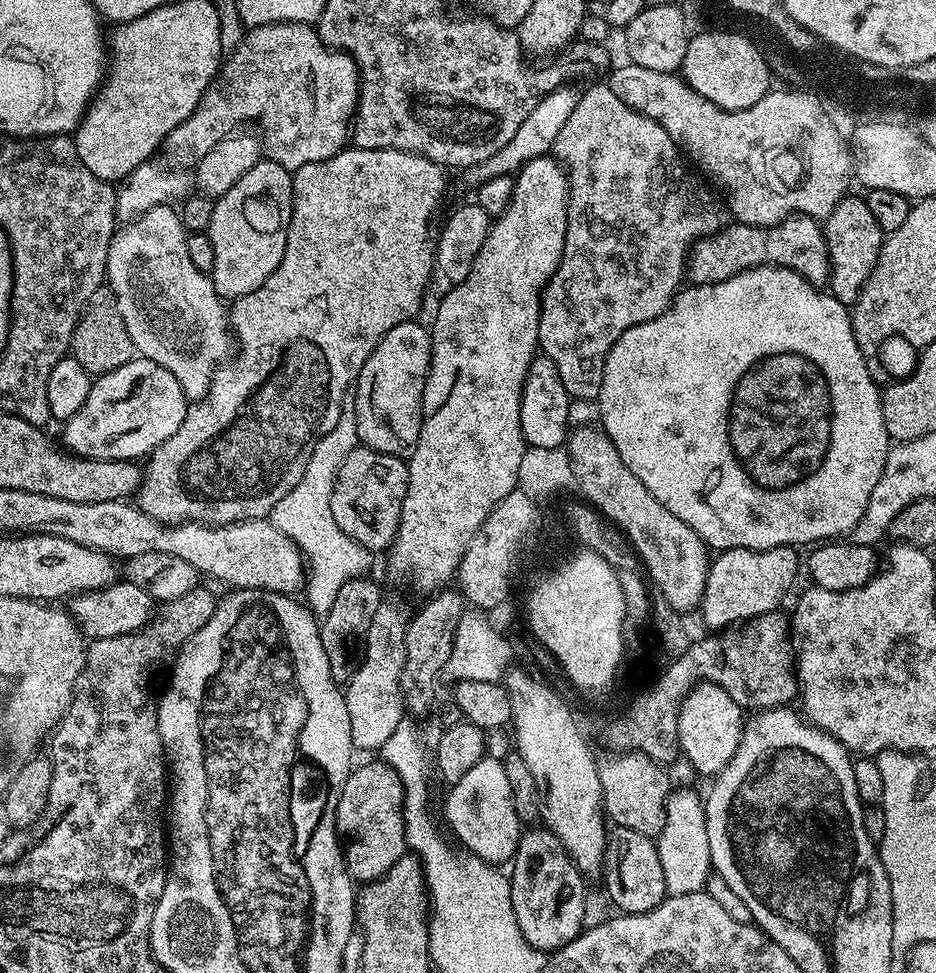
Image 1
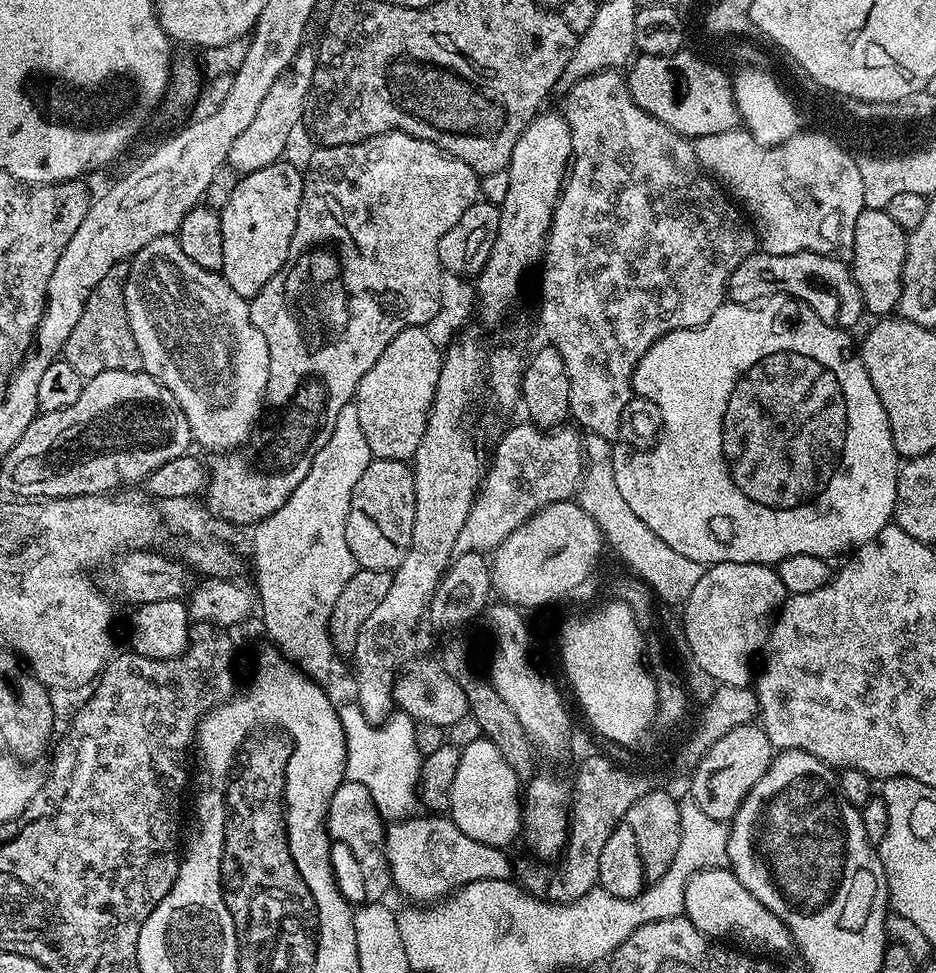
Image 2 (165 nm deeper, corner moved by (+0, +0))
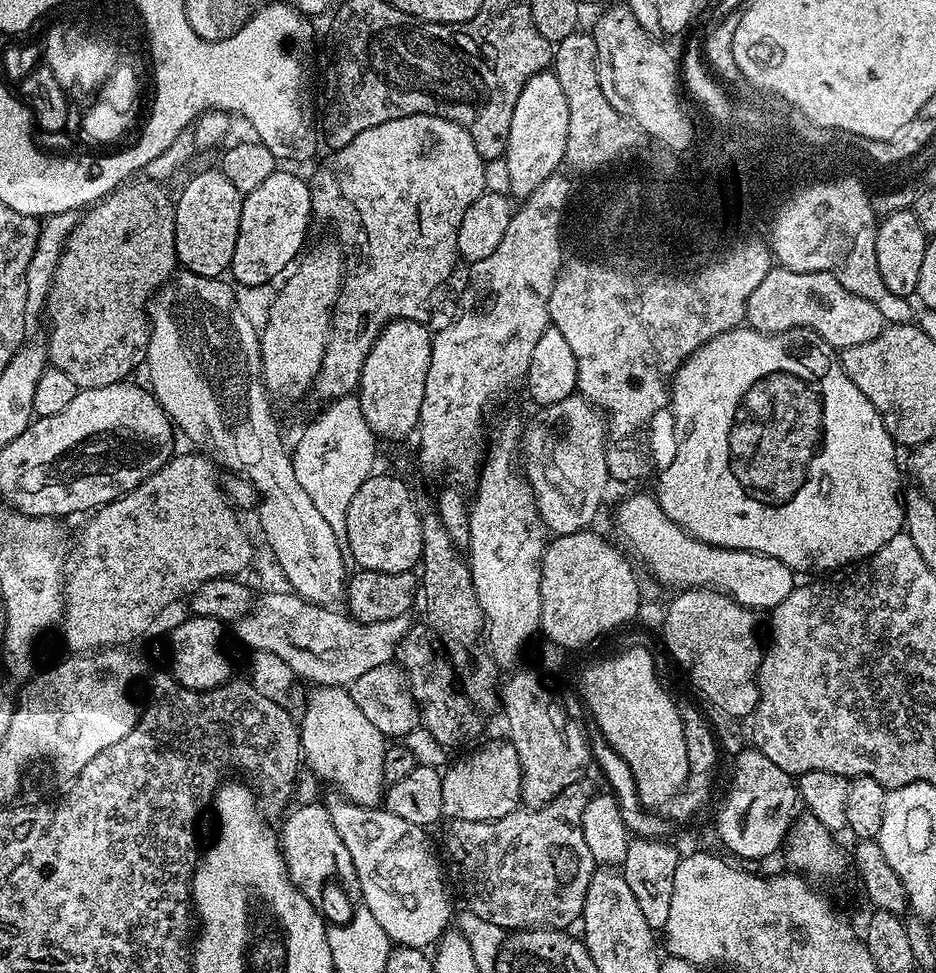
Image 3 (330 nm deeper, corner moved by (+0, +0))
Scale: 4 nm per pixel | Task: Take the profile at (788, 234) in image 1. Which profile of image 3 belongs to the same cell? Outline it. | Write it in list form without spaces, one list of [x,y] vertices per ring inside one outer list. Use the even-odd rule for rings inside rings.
[[[773,266],[766,278],[758,282],[754,294],[750,294],[747,327],[769,334],[789,332],[792,328],[808,328],[837,350],[870,342],[870,338],[878,338],[886,326],[878,307],[866,298],[851,293],[841,282],[838,282],[838,286],[841,286],[842,296],[808,296],[808,273]]]

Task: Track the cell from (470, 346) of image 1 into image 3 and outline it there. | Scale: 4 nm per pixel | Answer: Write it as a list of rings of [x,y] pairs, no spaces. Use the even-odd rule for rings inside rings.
[[[545,70],[534,74],[530,82],[518,94],[518,102],[514,106],[514,118],[510,118],[510,138],[508,149],[504,151],[503,158],[510,169],[510,193],[513,197],[523,198],[529,196],[546,178],[550,178],[559,168],[559,164],[565,163],[566,142],[570,130],[570,109],[566,106],[566,94],[562,94],[562,86],[558,86],[558,78],[555,71]]]

